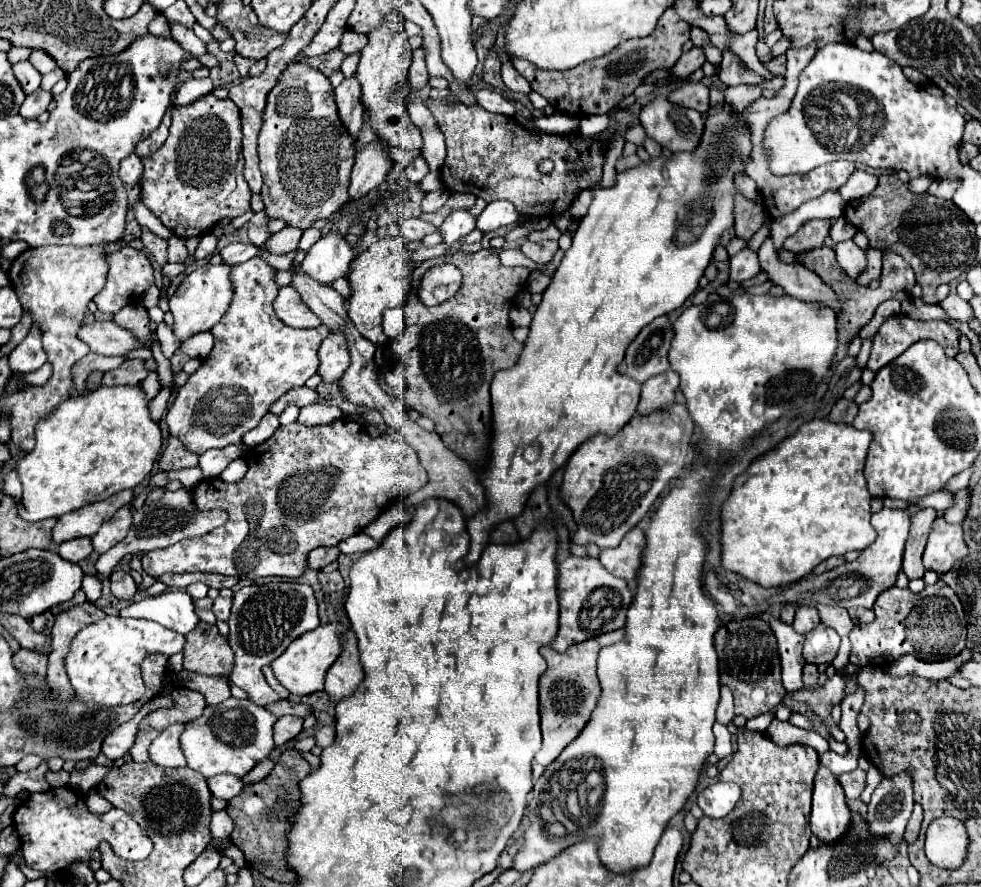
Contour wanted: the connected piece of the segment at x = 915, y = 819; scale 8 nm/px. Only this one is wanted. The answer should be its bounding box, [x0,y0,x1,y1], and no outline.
[904,804,922,844]

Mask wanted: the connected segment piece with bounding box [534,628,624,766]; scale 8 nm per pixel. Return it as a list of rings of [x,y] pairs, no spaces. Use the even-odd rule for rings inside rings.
[[[624,628],[616,632],[608,632],[596,638],[590,638],[586,642],[574,644],[564,654],[552,650],[550,646],[540,648],[548,670],[540,678],[540,718],[542,718],[542,748],[536,754],[536,762],[542,766],[548,766],[558,758],[558,754],[580,734],[584,724],[588,722],[598,696],[600,696],[600,684],[596,678],[596,660],[598,652],[604,646],[610,646],[618,642],[624,636]]]

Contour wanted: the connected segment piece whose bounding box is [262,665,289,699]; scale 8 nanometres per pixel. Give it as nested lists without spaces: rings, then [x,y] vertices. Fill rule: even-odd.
[[[270,665],[264,666],[262,671],[268,684],[279,694],[281,699],[286,699],[289,692],[276,680]]]

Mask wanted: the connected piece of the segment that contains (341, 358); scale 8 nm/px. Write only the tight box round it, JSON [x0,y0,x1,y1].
[318,334,348,382]

